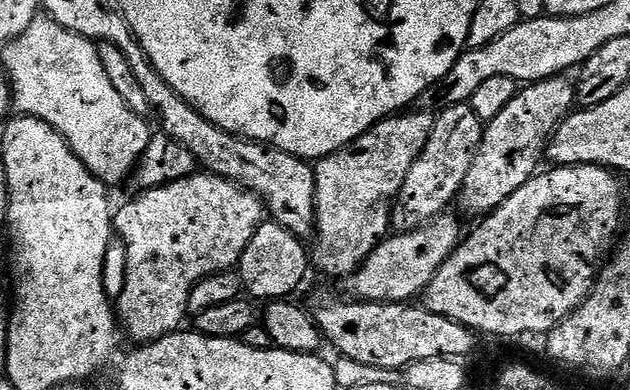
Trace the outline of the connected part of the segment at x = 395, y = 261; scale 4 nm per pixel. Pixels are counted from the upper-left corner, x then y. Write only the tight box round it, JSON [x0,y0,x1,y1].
[347,213,462,303]

